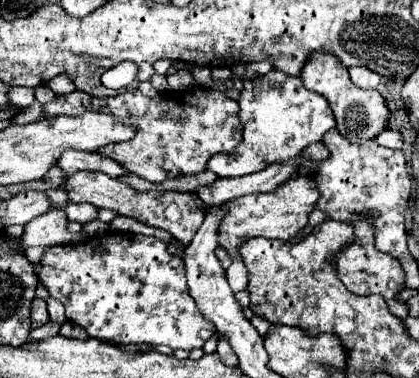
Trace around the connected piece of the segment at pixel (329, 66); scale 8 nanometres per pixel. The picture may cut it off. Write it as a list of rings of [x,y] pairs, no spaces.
[[[319,51],[319,55],[311,55],[311,59],[307,59],[307,63],[303,65],[301,79],[307,89],[319,91],[329,101],[329,105],[335,113],[335,119],[337,119],[337,129],[349,141],[357,143],[357,141],[373,139],[387,127],[389,109],[387,109],[383,97],[379,95],[379,91],[355,87],[349,79],[347,67],[343,67],[339,63],[339,59],[335,59],[335,55],[327,55],[327,51]]]

